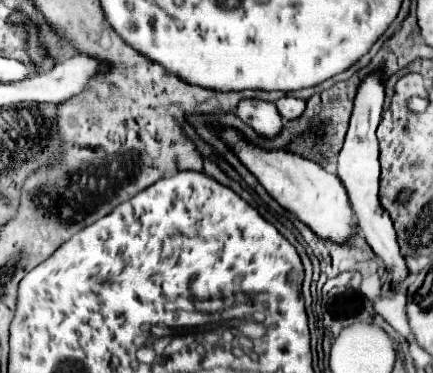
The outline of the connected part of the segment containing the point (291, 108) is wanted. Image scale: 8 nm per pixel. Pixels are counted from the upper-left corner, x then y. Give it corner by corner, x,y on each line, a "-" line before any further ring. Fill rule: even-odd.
282,97
282,99
276,103
276,107
278,107
278,113
280,113
280,117
282,117
284,121
294,121
294,119
298,119
298,117
304,113
306,103
304,103
302,99

